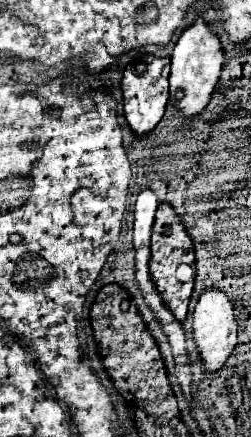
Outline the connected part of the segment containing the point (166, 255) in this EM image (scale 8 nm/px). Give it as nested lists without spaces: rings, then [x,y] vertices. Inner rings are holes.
[[[162,202],[158,206],[156,212],[156,220],[154,220],[154,228],[152,228],[152,256],[150,256],[150,274],[152,280],[158,288],[158,292],[162,294],[166,306],[174,312],[174,316],[182,322],[186,318],[186,310],[188,310],[188,302],[190,302],[190,294],[192,294],[192,286],[194,280],[194,242],[182,222],[182,218],[174,212],[174,206],[168,202]],[[178,264],[182,264],[178,267]],[[190,264],[190,265],[187,265]],[[176,278],[178,280],[176,280]]]

